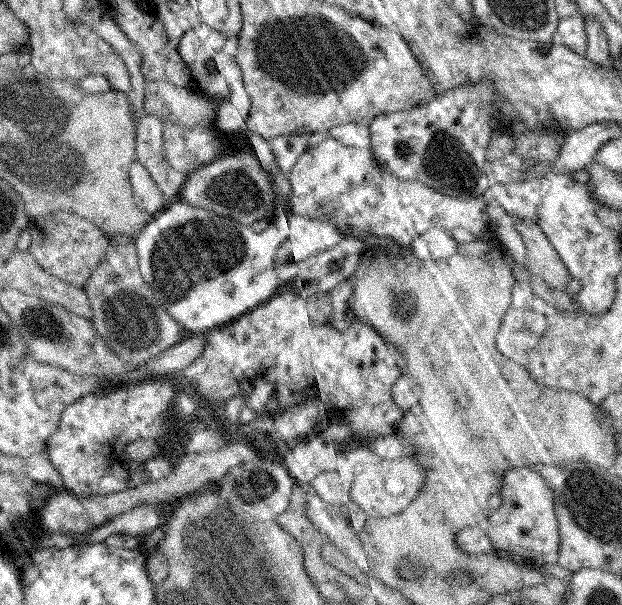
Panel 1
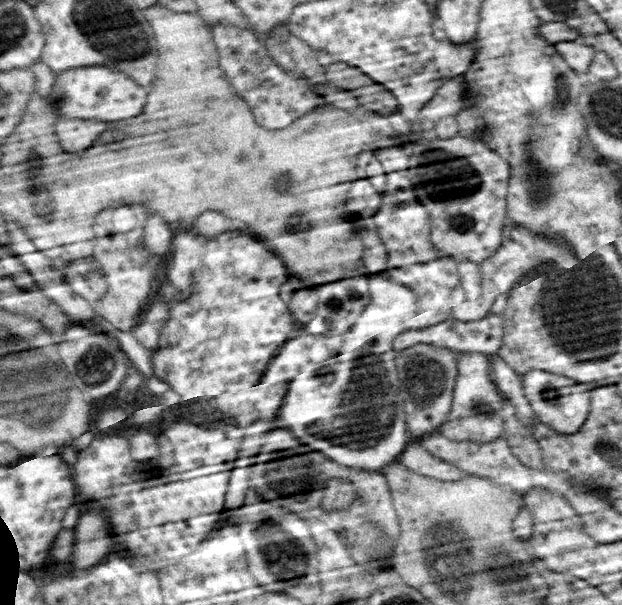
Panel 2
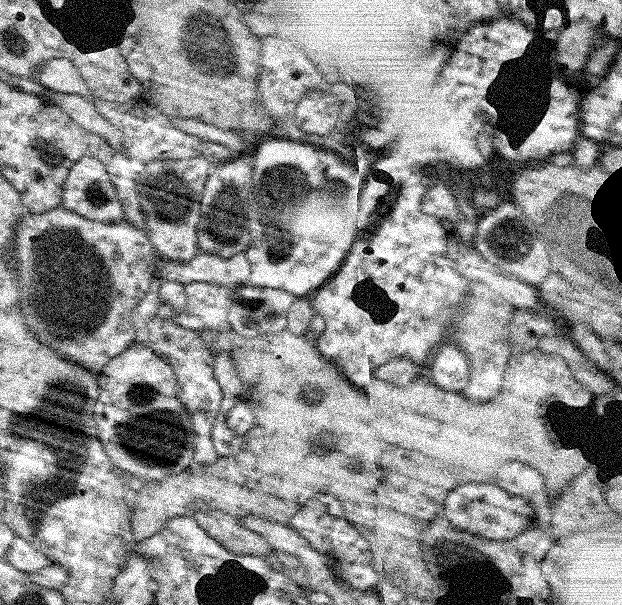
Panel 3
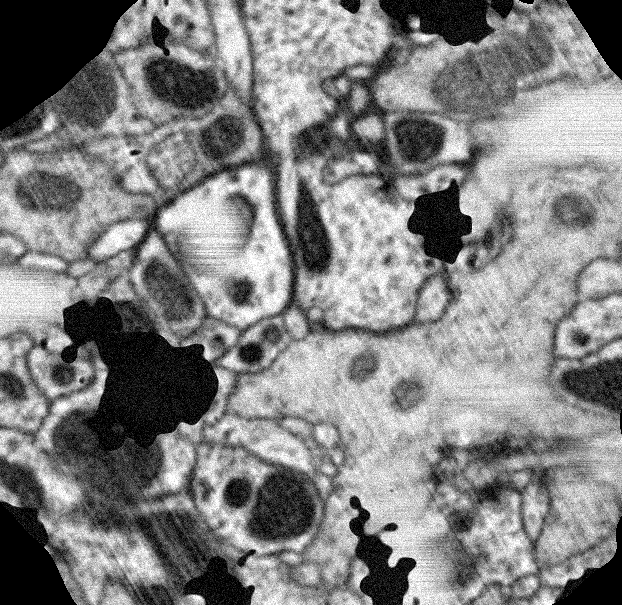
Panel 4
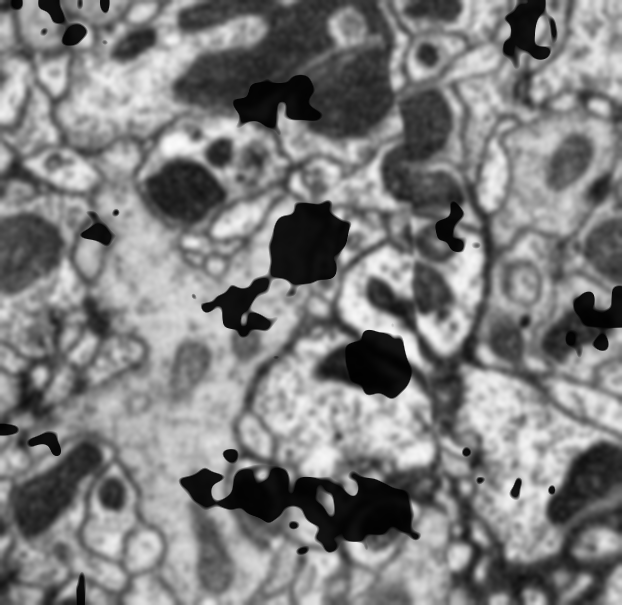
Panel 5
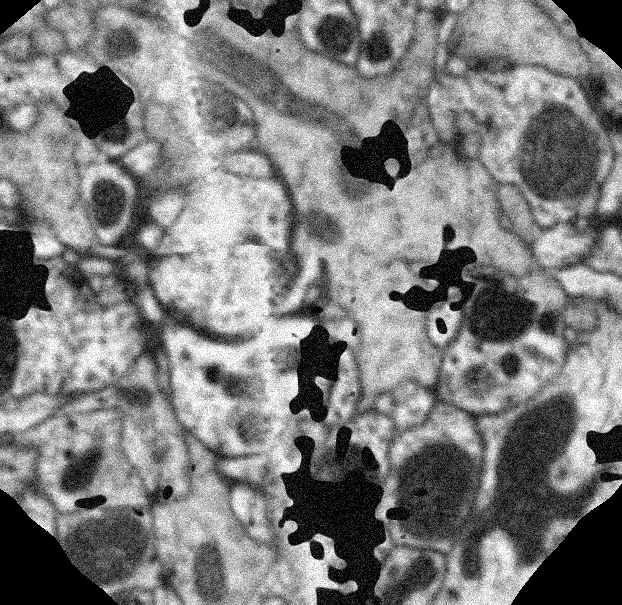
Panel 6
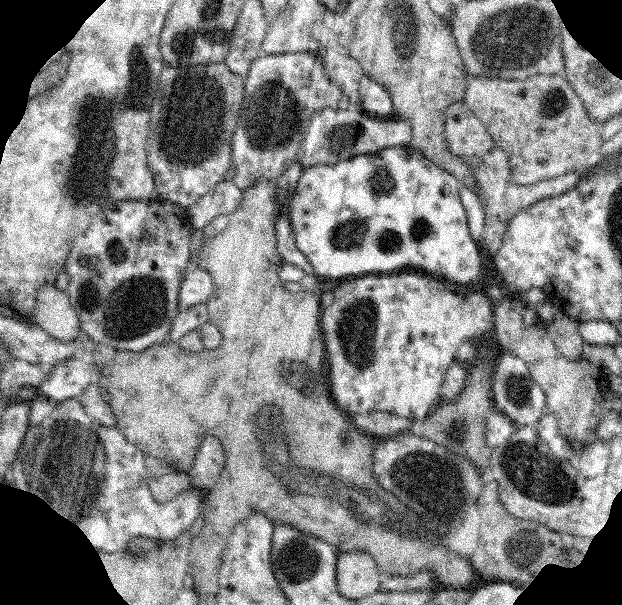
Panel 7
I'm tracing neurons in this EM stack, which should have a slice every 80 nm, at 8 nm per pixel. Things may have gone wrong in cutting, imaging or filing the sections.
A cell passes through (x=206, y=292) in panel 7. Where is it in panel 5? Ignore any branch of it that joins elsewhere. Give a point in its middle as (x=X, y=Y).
(x=240, y=221)

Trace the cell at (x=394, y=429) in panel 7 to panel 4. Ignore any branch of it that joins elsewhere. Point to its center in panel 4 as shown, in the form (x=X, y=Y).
(x=431, y=299)

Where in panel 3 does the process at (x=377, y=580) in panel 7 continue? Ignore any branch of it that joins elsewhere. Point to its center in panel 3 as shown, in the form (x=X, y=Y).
(x=516, y=476)

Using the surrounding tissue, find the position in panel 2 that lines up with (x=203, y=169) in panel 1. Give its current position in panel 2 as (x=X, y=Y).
(x=448, y=401)

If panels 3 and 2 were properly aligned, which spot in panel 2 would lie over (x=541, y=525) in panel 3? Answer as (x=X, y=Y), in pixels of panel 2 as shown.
(x=48, y=87)

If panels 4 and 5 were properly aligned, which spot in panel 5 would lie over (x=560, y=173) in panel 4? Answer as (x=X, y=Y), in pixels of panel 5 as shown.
(x=248, y=586)

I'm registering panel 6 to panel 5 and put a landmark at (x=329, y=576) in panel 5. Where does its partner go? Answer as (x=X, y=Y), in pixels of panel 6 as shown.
(x=121, y=127)

